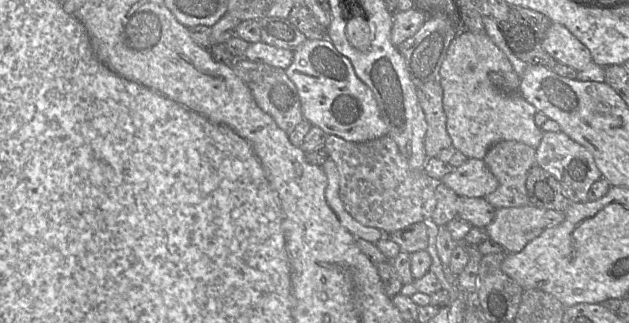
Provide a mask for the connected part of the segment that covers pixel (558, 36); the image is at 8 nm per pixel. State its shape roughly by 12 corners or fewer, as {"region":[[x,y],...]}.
{"region":[[552,22],[541,44],[558,63],[577,71],[593,62],[589,49]]}

